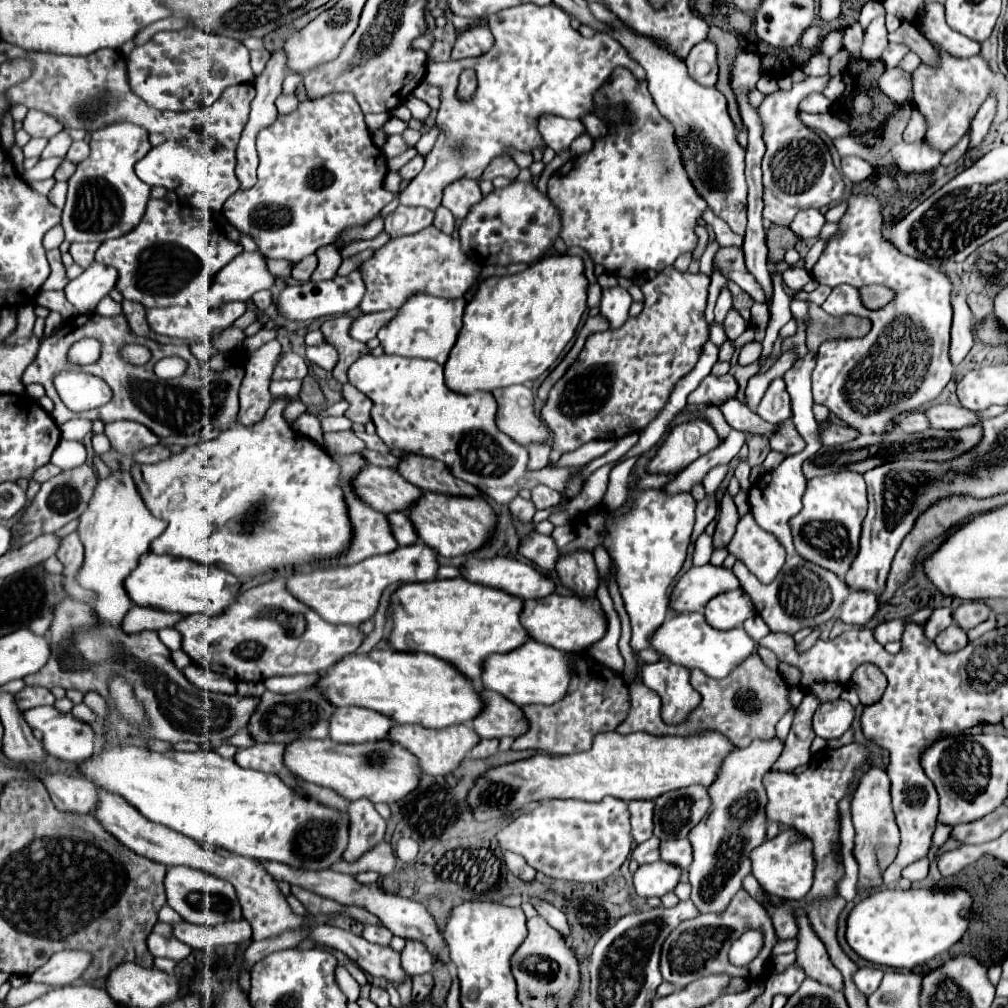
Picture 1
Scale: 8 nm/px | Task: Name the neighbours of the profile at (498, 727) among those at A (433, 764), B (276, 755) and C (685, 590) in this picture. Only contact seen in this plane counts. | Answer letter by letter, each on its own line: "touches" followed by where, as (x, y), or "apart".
A: touches (474, 731)
B: apart
C: apart

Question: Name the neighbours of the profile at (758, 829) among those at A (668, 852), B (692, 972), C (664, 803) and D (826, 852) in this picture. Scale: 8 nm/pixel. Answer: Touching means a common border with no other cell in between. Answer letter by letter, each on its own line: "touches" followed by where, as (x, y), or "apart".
A: touches (691, 853)
B: touches (724, 909)
C: touches (707, 812)
D: touches (765, 795)

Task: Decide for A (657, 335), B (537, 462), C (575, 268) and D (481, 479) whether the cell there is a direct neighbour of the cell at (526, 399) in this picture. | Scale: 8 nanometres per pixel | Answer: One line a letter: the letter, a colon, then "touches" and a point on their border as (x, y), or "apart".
A: touches (546, 427)
B: touches (537, 441)
C: touches (507, 386)
D: touches (498, 426)

